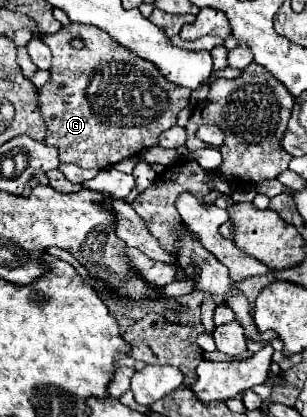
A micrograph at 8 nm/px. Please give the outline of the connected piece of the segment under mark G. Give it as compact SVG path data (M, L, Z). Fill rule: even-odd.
M70 24L62 26L62 30L58 30L56 34L44 36L44 42L52 50L52 76L50 82L40 88L40 110L48 126L46 144L58 148L58 156L62 162L104 170L124 158L138 156L142 148L158 146L160 134L176 124L178 112L190 102L192 90L178 88L170 80L164 80L164 76L156 72L156 64L152 64L150 60L140 60L140 56L128 52L128 48L122 48L122 44L116 44L116 40L112 40L100 28ZM76 36L86 42L86 48L80 52L70 48L70 40Z

